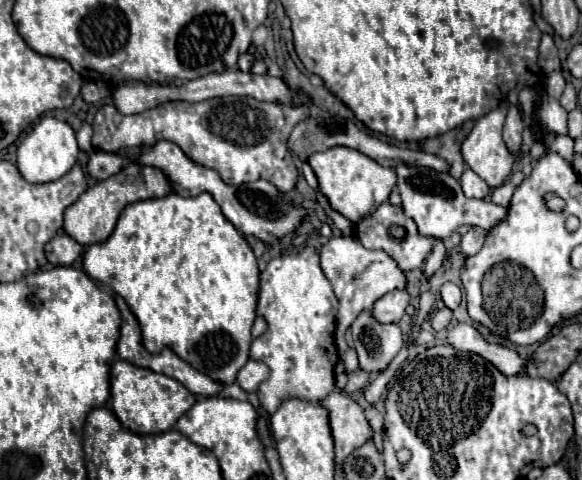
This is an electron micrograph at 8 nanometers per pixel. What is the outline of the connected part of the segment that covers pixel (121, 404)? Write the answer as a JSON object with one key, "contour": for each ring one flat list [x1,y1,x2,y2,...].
{"contour":[[116,361,110,371,110,393,112,393,112,409,120,423,136,435,154,435,174,429,176,421,184,411,188,411,196,397,176,379,154,373,150,369,136,367,128,361]]}

